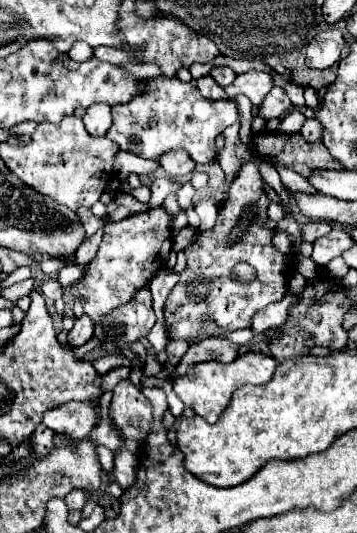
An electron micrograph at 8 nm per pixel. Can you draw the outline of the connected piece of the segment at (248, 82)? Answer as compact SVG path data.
M245 72L245 74L237 74L235 82L231 86L225 88L225 92L229 96L237 96L237 94L245 94L255 108L261 106L263 98L267 96L267 92L273 88L273 80L267 72Z

